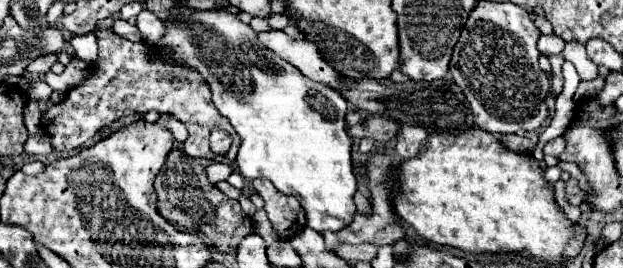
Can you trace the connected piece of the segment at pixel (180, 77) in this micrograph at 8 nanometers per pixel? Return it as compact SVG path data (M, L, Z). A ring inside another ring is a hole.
M112 28L96 30L96 38L100 46L100 60L90 68L86 82L70 88L62 102L42 112L42 130L50 136L50 144L56 152L70 152L84 146L84 142L90 140L100 128L110 126L122 116L158 110L160 114L176 116L188 128L188 156L218 160L224 164L232 164L236 160L240 136L232 130L230 122L218 114L212 104L210 86L196 70L168 58L154 58L146 44L130 42L118 36ZM212 128L222 128L232 134L232 148L226 156L218 156L210 150L208 138Z

